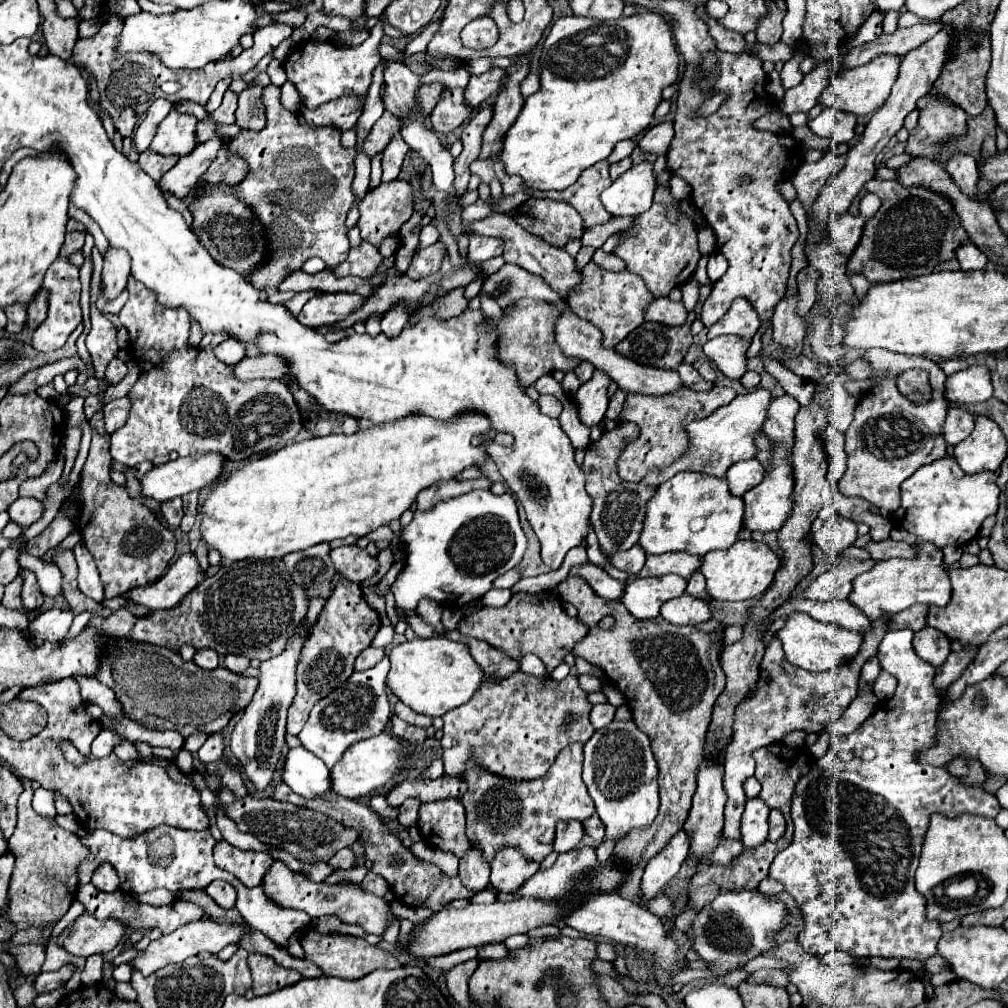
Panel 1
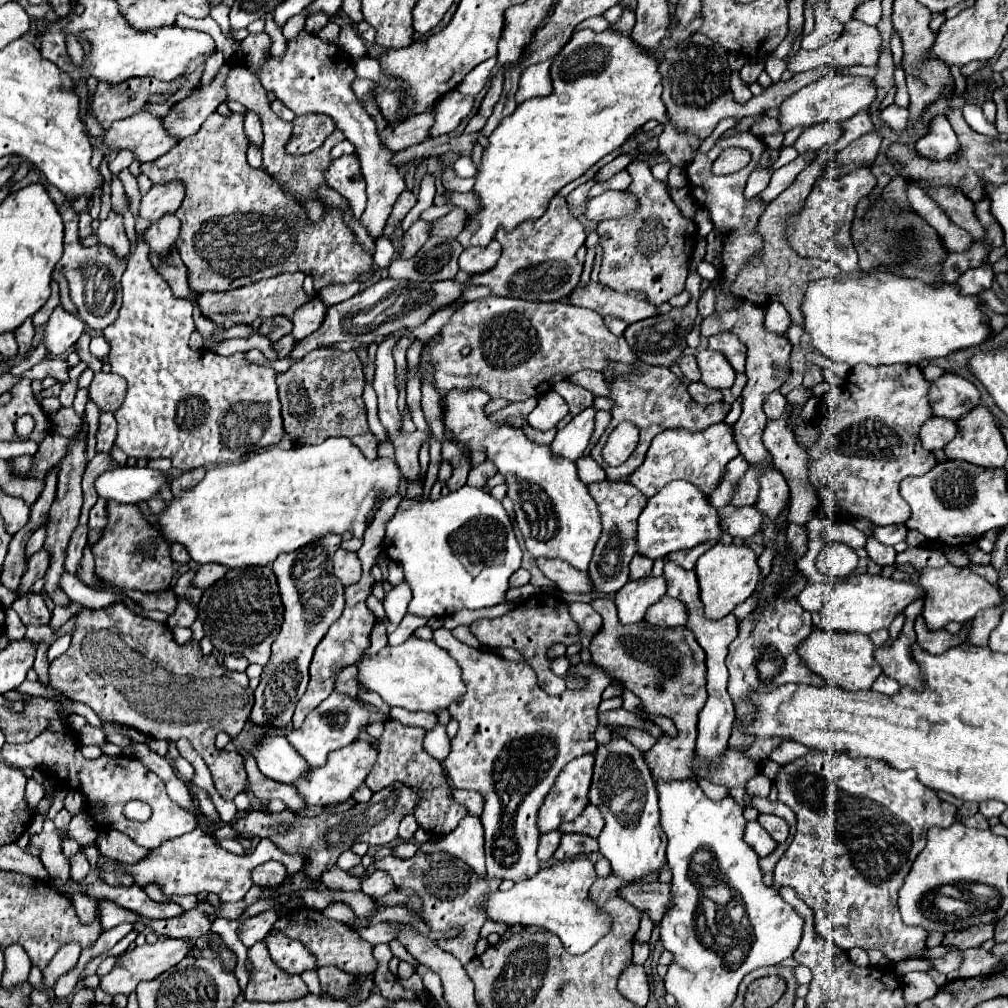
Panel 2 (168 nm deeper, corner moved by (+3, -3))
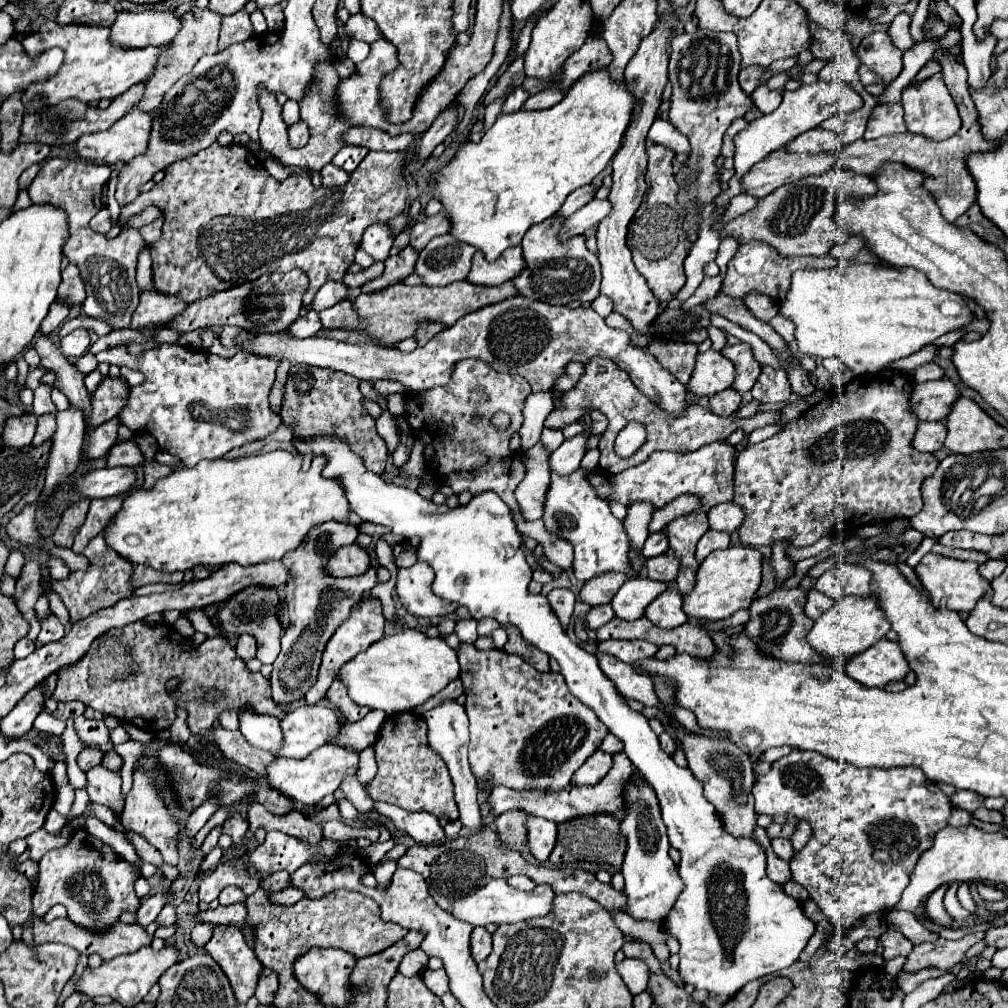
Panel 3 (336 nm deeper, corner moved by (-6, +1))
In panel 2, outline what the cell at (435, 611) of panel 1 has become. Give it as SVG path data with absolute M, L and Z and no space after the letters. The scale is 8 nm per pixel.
M444 627L434 631L434 643L456 659L466 685L466 693L448 707L450 715L458 719L460 729L452 739L452 751L444 761L444 769L456 789L472 789L486 797L486 809L480 817L486 831L486 873L496 879L530 879L540 871L540 861L536 857L540 837L536 825L538 809L564 765L580 755L596 751L594 733L598 727L598 705L602 701L602 691L612 683L612 675L596 663L582 663L582 675L590 677L590 689L582 689L582 693L564 691L562 695L548 695L540 689L530 665L516 665L516 661L502 659L492 651L472 649L460 643Z

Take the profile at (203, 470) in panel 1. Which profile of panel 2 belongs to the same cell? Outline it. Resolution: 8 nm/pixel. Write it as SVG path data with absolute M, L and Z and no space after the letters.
M116 467L102 473L94 487L100 499L118 501L118 503L138 503L154 497L166 475L148 467Z

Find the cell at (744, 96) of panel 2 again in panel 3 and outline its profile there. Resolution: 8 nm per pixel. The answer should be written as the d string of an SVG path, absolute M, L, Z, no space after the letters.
M759 85L753 93L751 93L753 103L759 107L763 114L773 112L782 101L782 91L770 90L765 85Z

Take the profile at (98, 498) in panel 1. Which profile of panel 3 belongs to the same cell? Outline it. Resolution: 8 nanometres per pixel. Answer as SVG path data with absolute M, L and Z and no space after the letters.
M131 565L133 567L133 575L131 575L131 583L137 587L149 585L149 583L181 583L183 581L183 573L163 573L161 569L151 569L147 565Z

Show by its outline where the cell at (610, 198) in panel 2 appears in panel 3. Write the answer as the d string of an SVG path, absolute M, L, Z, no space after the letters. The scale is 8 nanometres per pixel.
M593 199L591 203L587 203L583 209L579 209L575 215L567 217L567 225L563 225L561 237L569 239L575 233L585 233L587 229L599 225L599 221L603 221L603 217L607 217L607 213L611 213L611 201L609 199Z

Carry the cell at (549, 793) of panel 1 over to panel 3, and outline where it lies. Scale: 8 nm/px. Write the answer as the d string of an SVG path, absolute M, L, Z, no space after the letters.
M597 749L577 771L575 777L571 779L571 785L597 785L607 771L613 767L613 755L603 753L601 749Z

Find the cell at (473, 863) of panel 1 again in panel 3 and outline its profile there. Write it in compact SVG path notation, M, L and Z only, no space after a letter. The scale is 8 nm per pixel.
M445 701L443 705L423 713L423 719L427 723L427 739L429 745L435 753L439 753L439 757L447 763L447 769L451 773L451 779L455 783L455 803L459 807L459 815L461 815L461 823L469 833L481 833L485 829L485 821L481 817L479 811L479 803L477 803L477 781L469 769L469 761L467 761L467 745L469 745L469 719L467 713L461 705L457 705L455 701Z

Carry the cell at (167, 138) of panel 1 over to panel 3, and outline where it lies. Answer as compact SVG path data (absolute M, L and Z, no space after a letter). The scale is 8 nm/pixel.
M133 107L125 117L121 117L111 129L107 131L99 131L99 133L91 133L91 135L83 135L77 141L77 155L85 157L85 159L93 159L99 163L107 163L107 165L115 165L117 161L131 161L137 155L143 155L147 151L147 141L151 135L151 115L141 111L139 107Z

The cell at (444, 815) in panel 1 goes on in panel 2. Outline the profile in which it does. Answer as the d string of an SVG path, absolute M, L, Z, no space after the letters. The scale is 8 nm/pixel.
M394 719L386 721L382 737L374 743L378 757L374 769L366 777L366 785L372 791L380 791L384 787L390 787L392 783L402 783L406 787L416 789L420 795L420 803L414 807L414 817L418 825L424 827L426 831L432 831L434 835L448 835L450 831L456 829L458 821L462 821L462 817L466 817L468 813L466 807L452 797L452 787L446 781L444 767L438 761L434 761L434 757L424 753L422 739L424 739L424 729L406 727Z

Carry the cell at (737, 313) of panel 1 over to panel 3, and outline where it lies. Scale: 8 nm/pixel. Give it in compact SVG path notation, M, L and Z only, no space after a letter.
M737 343L737 345L725 345L721 351L727 359L733 361L737 369L737 377L733 383L735 391L751 391L753 383L757 381L761 373L761 365L755 361L755 355L747 343Z

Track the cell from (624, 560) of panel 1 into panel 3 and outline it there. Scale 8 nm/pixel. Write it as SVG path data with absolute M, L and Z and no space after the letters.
M659 555L659 557L651 557L645 563L645 575L649 579L655 581L665 581L665 583L673 583L679 571L679 561L673 555Z

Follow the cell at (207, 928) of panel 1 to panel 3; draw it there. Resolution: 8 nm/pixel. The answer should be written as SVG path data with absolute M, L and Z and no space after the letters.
M149 945L149 947L143 947L143 949L135 951L135 953L119 955L119 957L115 957L115 959L111 959L111 961L105 961L105 963L103 963L101 967L97 967L97 969L89 969L89 967L87 967L85 973L83 973L81 979L79 979L77 989L79 989L81 993L85 993L87 997L109 995L109 997L113 997L115 1001L123 1003L121 997L119 997L119 993L117 993L117 989L119 989L119 985L121 985L123 981L131 979L131 981L135 981L135 983L139 985L139 995L137 995L135 999L131 999L129 1003L123 1003L123 1005L125 1005L125 1007L133 1007L133 1005L137 1005L139 1001L143 1001L143 997L145 997L145 995L149 993L149 989L159 981L159 977L161 977L171 965L177 963L177 957L179 957L179 949L173 947L173 945L165 945L165 947L159 949L159 951L155 951L155 949Z

